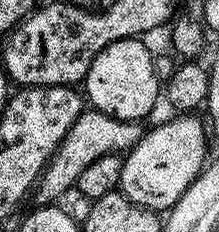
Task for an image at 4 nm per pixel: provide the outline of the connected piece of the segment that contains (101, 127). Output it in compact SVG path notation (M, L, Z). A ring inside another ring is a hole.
M96 109L82 110L81 116L71 125L71 129L65 134L61 148L53 154L48 167L45 168L36 188L37 203L49 205L60 195L65 195L74 190L77 178L89 165L94 164L101 157L108 154L121 155L129 152L141 140L143 127L140 122L131 119L116 119L107 113Z

